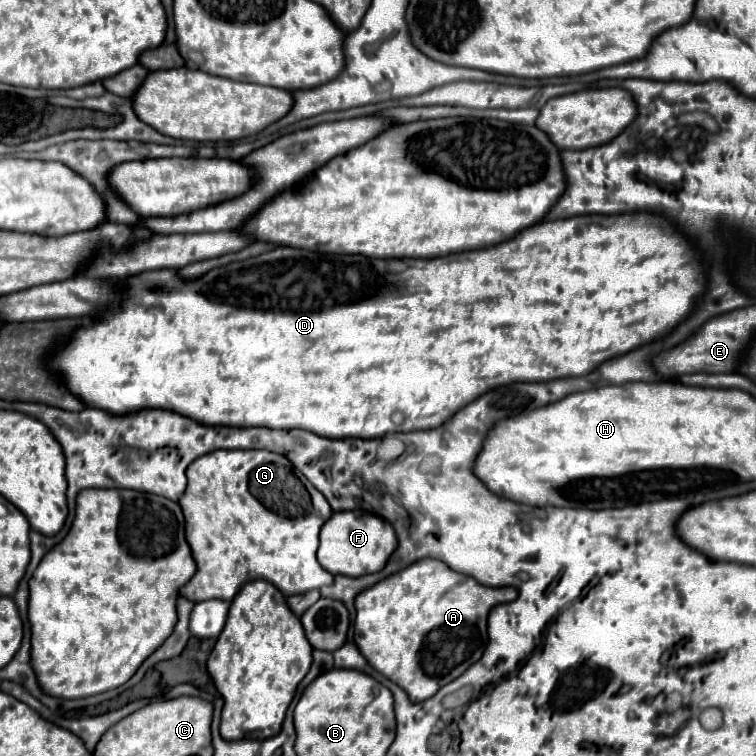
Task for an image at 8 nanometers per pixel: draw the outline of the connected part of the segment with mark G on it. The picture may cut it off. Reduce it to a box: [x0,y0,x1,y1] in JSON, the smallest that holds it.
[179,451,333,603]

